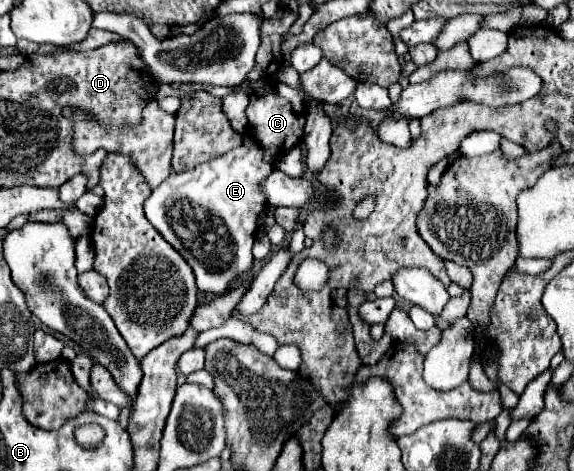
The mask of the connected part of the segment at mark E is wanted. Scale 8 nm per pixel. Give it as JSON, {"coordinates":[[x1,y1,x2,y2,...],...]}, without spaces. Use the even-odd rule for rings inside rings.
{"coordinates":[[239,146,213,162,203,162,191,172,171,172,151,196,145,200,145,216,157,228,157,232,187,260,195,272,197,288,207,296,221,296,229,284,247,276,253,270,253,242,259,232,259,216,265,208,265,194,261,194,261,182,273,172,273,166,263,160,263,150,255,146]]}

